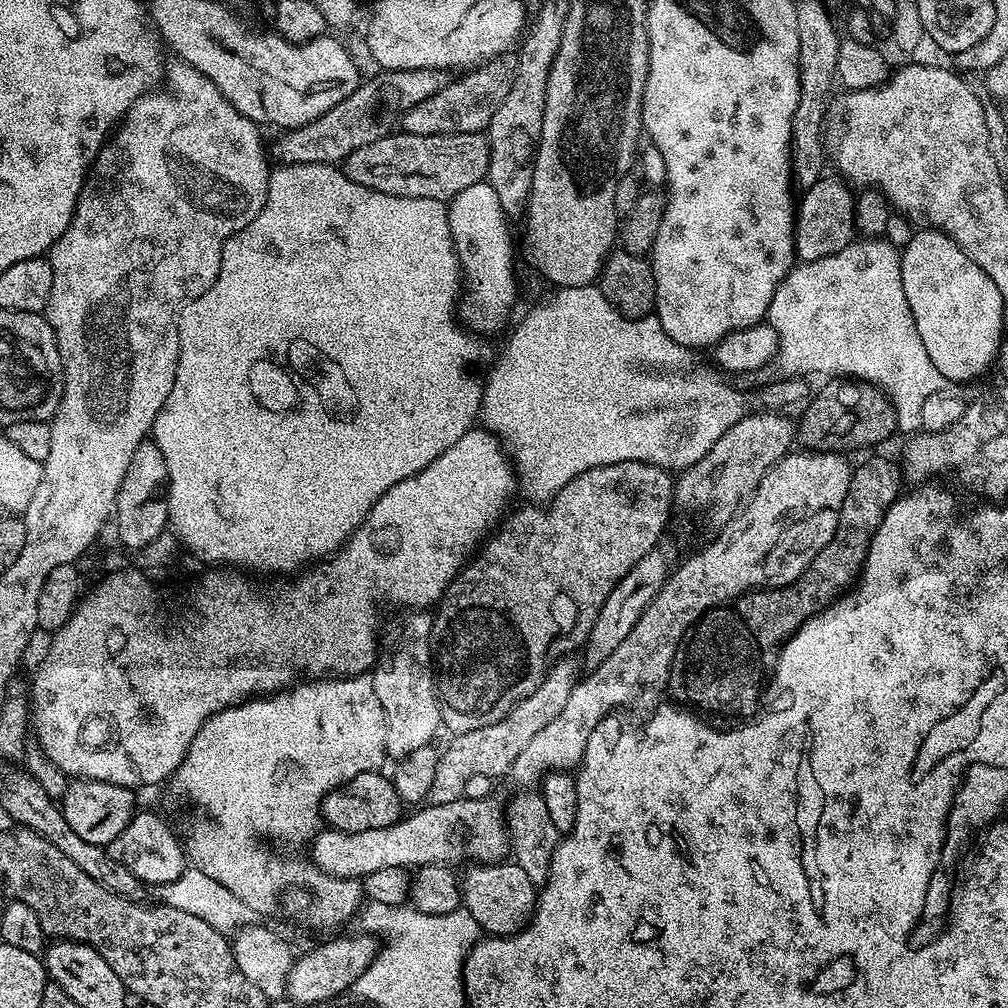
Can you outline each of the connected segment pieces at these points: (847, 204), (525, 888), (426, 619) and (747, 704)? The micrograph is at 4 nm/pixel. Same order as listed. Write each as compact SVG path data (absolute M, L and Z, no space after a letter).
M824 174L814 185L803 189L796 206L796 258L807 262L838 254L857 239L856 197L847 180Z
M488 862L473 863L473 868L468 868L462 872L462 904L467 908L478 922L480 928L489 937L511 936L514 932L519 932L525 924L532 918L532 911L536 909L536 898L538 895L537 885L532 884L526 871L515 862Z
M404 610L388 625L383 625L379 637L378 655L371 673L374 690L378 694L378 702L382 702L382 714L386 718L385 753L389 757L401 758L410 755L433 743L436 731L441 731L440 697L436 695L436 674L432 655L432 622L433 617L424 610Z
M728 606L723 609L724 616L705 614L689 628L688 633L684 635L684 641L674 654L668 683L672 686L677 684L679 690L677 699L681 705L700 714L717 712L718 715L725 716L728 722L744 722L761 711L762 697L768 687L768 681L772 679L772 671L776 669L780 651L777 648L766 647L760 632L748 623L744 611L735 610L735 613L731 608Z

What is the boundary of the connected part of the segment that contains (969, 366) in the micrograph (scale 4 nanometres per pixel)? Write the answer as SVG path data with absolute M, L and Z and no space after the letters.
M939 230L913 231L910 242L900 252L900 269L902 270L902 290L906 290L906 302L910 302L910 314L914 314L914 326L918 326L918 334L926 346L926 354L930 354L934 366L938 366L938 371L944 376L945 381L976 380L987 368L991 369L995 365L996 355L1000 353L1000 341L1006 332L1003 324L1003 306L1006 301L1002 298L998 286L994 286L994 278L990 278L990 274L986 274L986 270L982 270L978 262L968 257L966 250L962 250L962 246L958 246L954 238L950 238L945 232Z

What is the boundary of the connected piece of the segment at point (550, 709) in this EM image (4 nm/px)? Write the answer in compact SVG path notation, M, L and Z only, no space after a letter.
M546 676L544 678L548 681L548 684L541 680L531 694L519 700L511 708L511 712L506 718L479 730L457 733L450 738L452 740L446 750L444 748L441 751L440 760L436 766L434 781L428 797L431 803L445 804L461 799L468 779L475 774L486 774L494 780L502 774L507 775L511 771L514 759L518 758L518 754L522 752L523 747L547 723L552 722L558 716L559 711L566 706L566 701L570 698L570 692L573 688L568 688L568 684L560 684L560 680L552 680Z

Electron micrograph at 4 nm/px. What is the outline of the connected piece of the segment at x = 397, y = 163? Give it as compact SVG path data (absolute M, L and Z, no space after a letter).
M396 130L378 138L378 142L370 142L370 146L358 146L358 150L351 152L342 162L342 171L354 182L358 182L358 186L373 188L382 194L401 196L402 198L430 198L448 202L452 197L462 194L462 190L466 190L466 186L481 183L487 177L489 162L488 138L484 132L419 136L403 130Z

